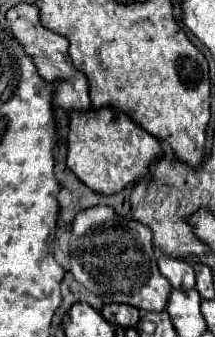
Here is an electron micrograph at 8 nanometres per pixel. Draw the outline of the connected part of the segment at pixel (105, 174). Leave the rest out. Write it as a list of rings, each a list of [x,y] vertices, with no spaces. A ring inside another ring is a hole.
[[[99,108],[89,112],[69,114],[67,132],[67,166],[77,178],[95,192],[115,194],[129,182],[139,182],[149,174],[149,164],[161,156],[161,146],[155,136],[135,124],[125,112]]]

